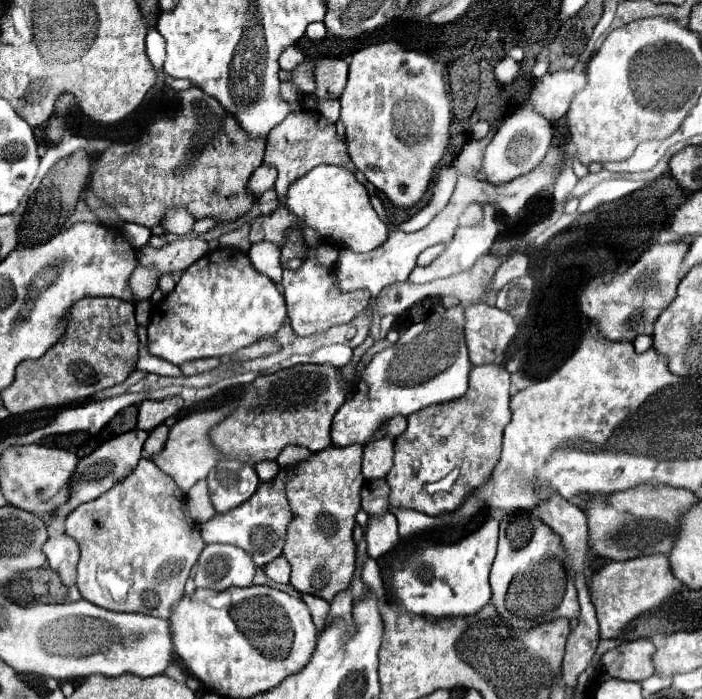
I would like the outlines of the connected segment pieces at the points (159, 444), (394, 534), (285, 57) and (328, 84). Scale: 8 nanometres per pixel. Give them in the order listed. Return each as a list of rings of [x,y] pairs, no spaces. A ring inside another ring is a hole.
[[[161,424],[159,428],[155,428],[155,430],[149,434],[149,438],[147,438],[145,446],[143,446],[143,456],[145,456],[145,458],[151,458],[151,456],[159,454],[159,452],[163,450],[165,442],[167,442],[167,434],[169,434],[169,428],[167,428],[165,424]]]
[[[385,512],[383,516],[371,516],[367,522],[365,540],[371,558],[381,558],[383,554],[391,552],[399,544],[397,518],[391,512]]]
[[[289,46],[289,48],[285,48],[283,52],[281,52],[281,56],[279,56],[279,66],[281,66],[281,70],[293,70],[297,64],[301,64],[305,60],[305,56],[303,56],[303,52],[299,50],[299,46]]]
[[[317,58],[315,60],[315,98],[335,100],[343,94],[347,84],[349,64],[341,58]]]

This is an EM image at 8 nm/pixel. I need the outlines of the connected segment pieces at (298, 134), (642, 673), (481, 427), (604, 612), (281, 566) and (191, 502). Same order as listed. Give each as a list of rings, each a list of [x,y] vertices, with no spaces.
[[[315,110],[291,112],[267,136],[265,164],[275,166],[279,172],[279,178],[275,182],[275,190],[277,190],[277,196],[281,202],[283,202],[283,196],[287,194],[289,184],[293,184],[293,180],[299,180],[301,176],[305,176],[311,168],[315,168],[319,164],[345,166],[347,162],[349,162],[349,156],[347,156],[345,142],[337,136],[335,126]]]
[[[641,638],[633,642],[623,642],[619,648],[605,652],[601,656],[601,662],[609,676],[641,682],[653,676],[655,672],[655,666],[651,660],[653,654],[655,654],[655,646],[649,640]]]
[[[483,364],[483,366],[473,366],[471,368],[471,376],[469,376],[469,390],[465,396],[461,396],[459,400],[451,400],[451,404],[435,404],[431,408],[423,408],[423,412],[415,412],[409,416],[409,426],[407,430],[395,440],[395,456],[393,456],[393,468],[389,470],[387,474],[387,484],[391,488],[389,492],[389,504],[393,508],[407,508],[407,510],[417,510],[417,512],[423,512],[427,516],[439,516],[443,512],[453,512],[457,510],[471,494],[473,490],[477,490],[479,486],[483,486],[489,478],[491,478],[491,472],[495,468],[495,464],[499,462],[499,456],[501,456],[501,442],[503,442],[503,430],[505,426],[509,424],[511,416],[509,416],[509,372],[505,370],[505,366],[501,364]]]
[[[639,556],[625,562],[609,562],[595,572],[595,580],[589,584],[591,600],[597,608],[601,626],[601,638],[621,638],[631,620],[641,614],[659,610],[669,598],[679,594],[683,584],[673,576],[667,556]]]
[[[283,556],[275,558],[273,562],[269,562],[265,566],[267,578],[271,578],[273,582],[279,582],[279,584],[289,584],[289,572],[291,572],[291,568]]]
[[[207,480],[197,482],[189,492],[187,492],[187,512],[189,516],[197,522],[203,524],[215,516],[215,508],[209,498],[209,488]]]

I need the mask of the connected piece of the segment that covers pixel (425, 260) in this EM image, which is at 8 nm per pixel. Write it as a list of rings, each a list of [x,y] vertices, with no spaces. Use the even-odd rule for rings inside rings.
[[[443,244],[439,246],[431,246],[427,248],[423,254],[419,254],[419,260],[417,260],[417,266],[427,266],[435,260],[435,256],[439,256],[439,252],[443,252]]]

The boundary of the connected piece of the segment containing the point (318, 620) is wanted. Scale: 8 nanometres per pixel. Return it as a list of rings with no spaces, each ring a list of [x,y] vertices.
[[[303,594],[301,598],[309,606],[315,626],[317,628],[323,628],[325,626],[325,620],[327,620],[327,612],[329,612],[329,602],[323,600],[323,598],[319,598],[319,596],[313,596],[313,594]]]

